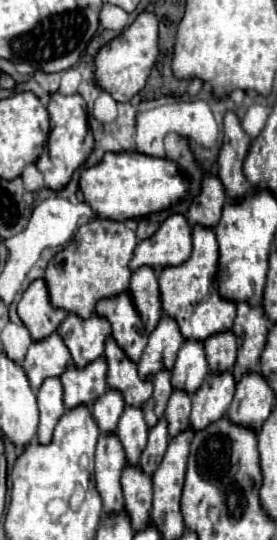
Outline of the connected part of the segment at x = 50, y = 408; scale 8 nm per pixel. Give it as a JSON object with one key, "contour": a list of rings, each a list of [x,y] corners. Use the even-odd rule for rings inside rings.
{"contour":[[[58,377],[46,379],[36,397],[38,397],[38,409],[40,409],[38,443],[50,443],[50,435],[52,435],[52,431],[64,411],[60,379]]]}

